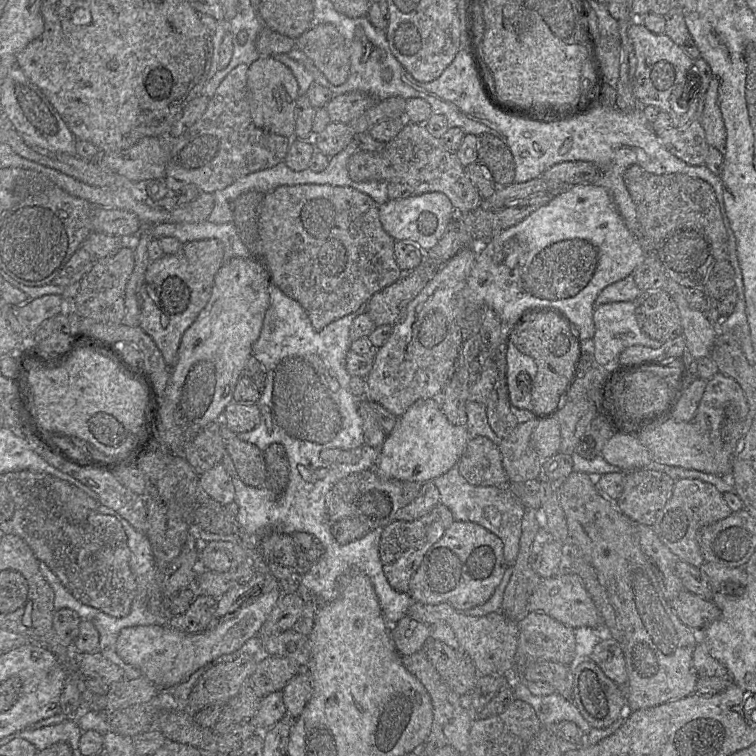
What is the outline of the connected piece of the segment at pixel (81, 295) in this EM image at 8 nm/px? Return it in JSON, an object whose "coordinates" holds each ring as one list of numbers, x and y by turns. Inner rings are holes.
{"coordinates":[[120,248,115,254,94,262,88,273,78,284,73,309,83,318,106,324,122,324,125,316,125,290,134,270,134,250]]}

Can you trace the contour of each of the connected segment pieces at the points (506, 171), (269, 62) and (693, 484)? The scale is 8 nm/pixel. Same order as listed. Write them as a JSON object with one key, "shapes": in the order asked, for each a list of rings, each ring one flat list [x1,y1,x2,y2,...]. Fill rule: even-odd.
{"shapes":[[[488,133,478,136,477,162,486,167,498,187,514,182,515,163,509,147,498,137]],[[260,56,247,71,247,98,253,123,263,130,294,138,298,83,292,72,273,56]],[[679,479,674,482,670,498,657,512,652,528,661,542,680,561,700,567,705,561,696,538,697,532,708,524,728,517,731,513,722,493,712,484,698,479]]]}

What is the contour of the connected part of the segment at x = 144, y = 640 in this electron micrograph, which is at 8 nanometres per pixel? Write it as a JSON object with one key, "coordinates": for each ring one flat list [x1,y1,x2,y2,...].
{"coordinates":[[280,590,262,594,244,606,235,617,199,633,181,632,168,624,123,628,116,642,116,651,124,662,139,669,143,676,160,689,172,687,216,658,239,650,245,642,259,635,263,624,282,595]]}

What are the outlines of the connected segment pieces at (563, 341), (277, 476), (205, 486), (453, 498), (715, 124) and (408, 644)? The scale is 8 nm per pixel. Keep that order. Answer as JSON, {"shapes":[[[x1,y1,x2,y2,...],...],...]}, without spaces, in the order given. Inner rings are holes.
{"shapes":[[[538,308,515,328,508,342,535,361,537,372,531,386,531,403,536,412,554,408,560,394,571,379,579,354,578,337,554,308]],[[273,443,264,452,266,468,265,485,279,497,285,490,289,480,289,462,284,447]],[[220,463,199,475,198,481,202,491,216,502,226,505,234,501,232,478]],[[456,465,432,482,439,491,440,503,450,510,454,520,477,523,500,538,505,565,512,567,519,549,525,507,509,489,509,484,508,486,471,485,459,474]],[[713,76,704,95,704,106,700,124,705,132,707,144,722,154,726,145,726,130,718,104,719,82]],[[404,615,391,625,390,634,397,653,407,656,422,650,425,641,430,637,430,626]]]}

